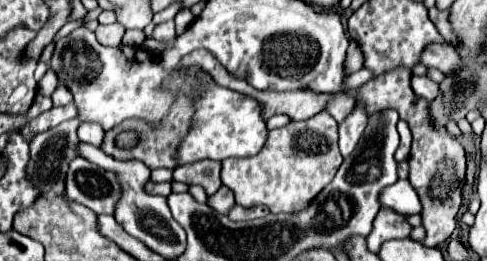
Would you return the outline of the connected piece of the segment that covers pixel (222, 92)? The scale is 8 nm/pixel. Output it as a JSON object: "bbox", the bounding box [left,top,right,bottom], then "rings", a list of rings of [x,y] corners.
{"bbox":[174,70,268,166],"rings":[[[200,70],[194,74],[196,86],[192,94],[192,106],[194,106],[194,118],[190,124],[190,130],[186,136],[182,136],[174,158],[178,160],[178,166],[198,162],[198,160],[224,160],[230,156],[254,156],[260,152],[260,148],[266,142],[268,130],[266,122],[260,112],[260,104],[248,96],[242,96],[230,88],[218,86],[208,72]]]}

